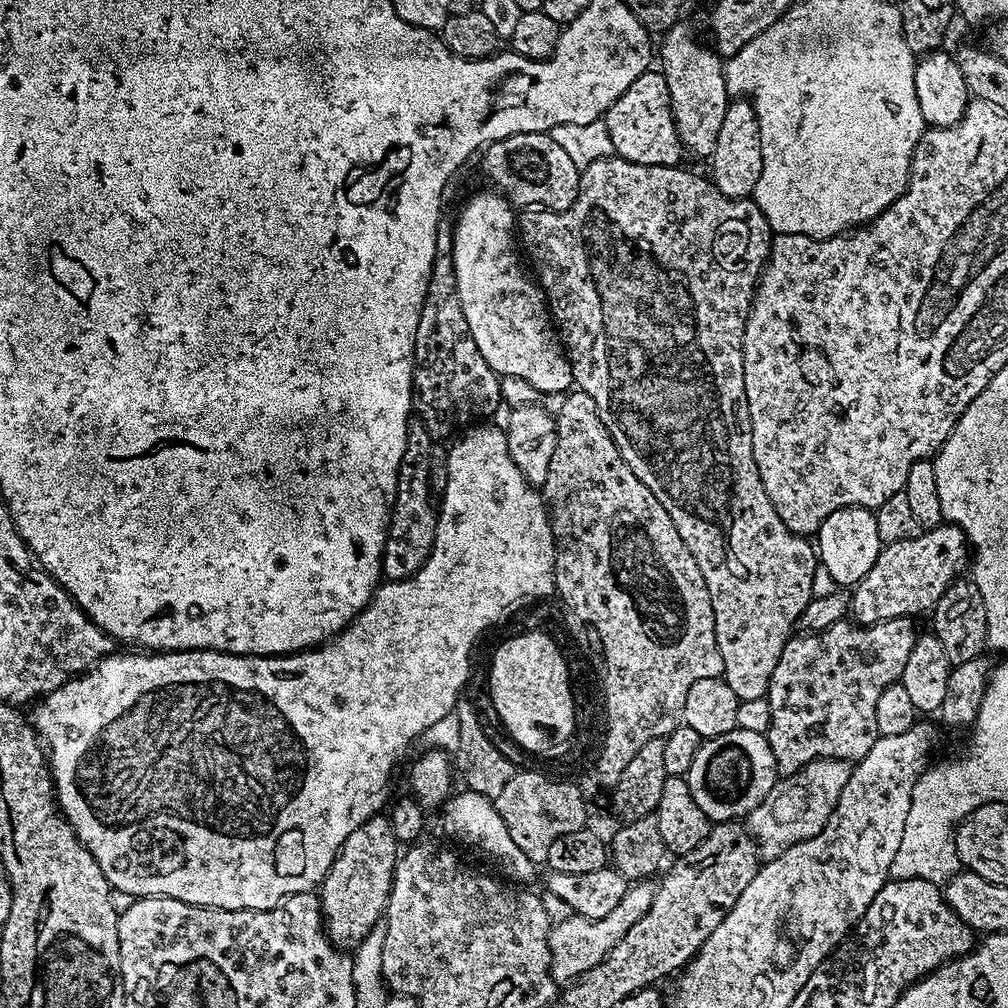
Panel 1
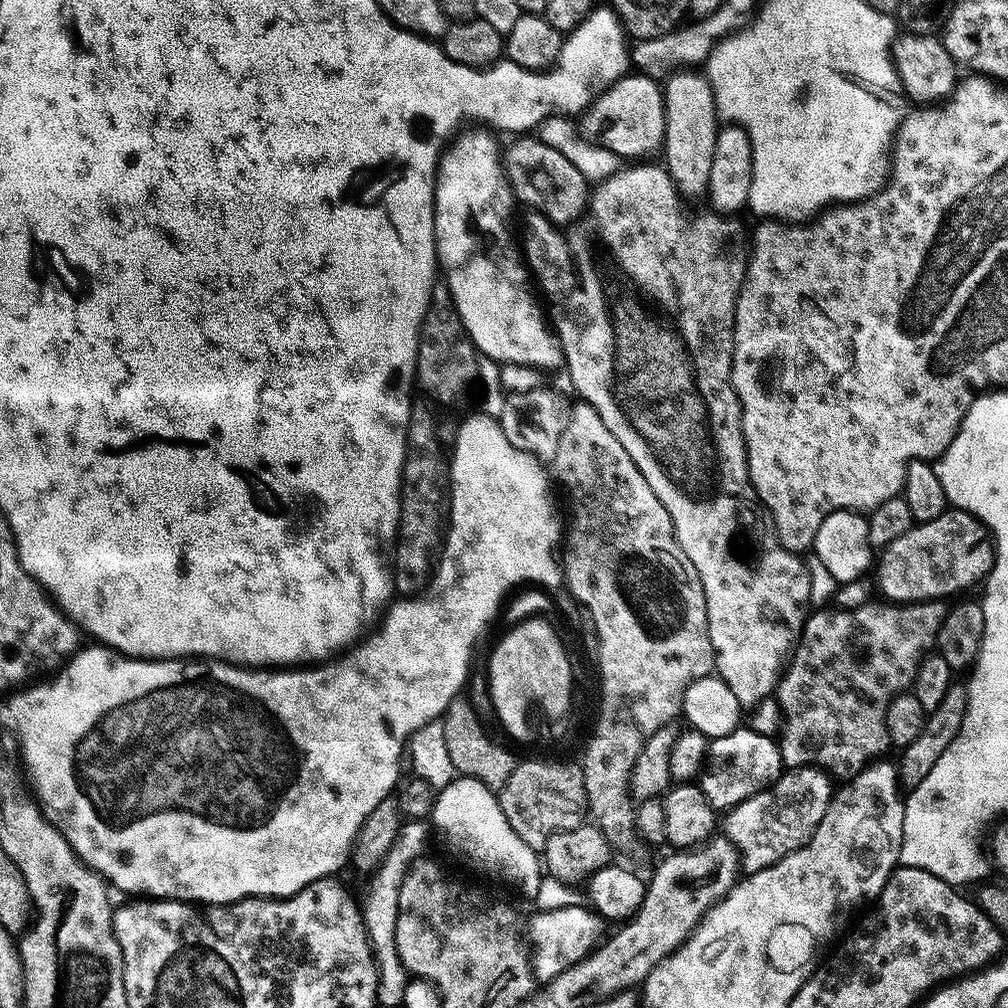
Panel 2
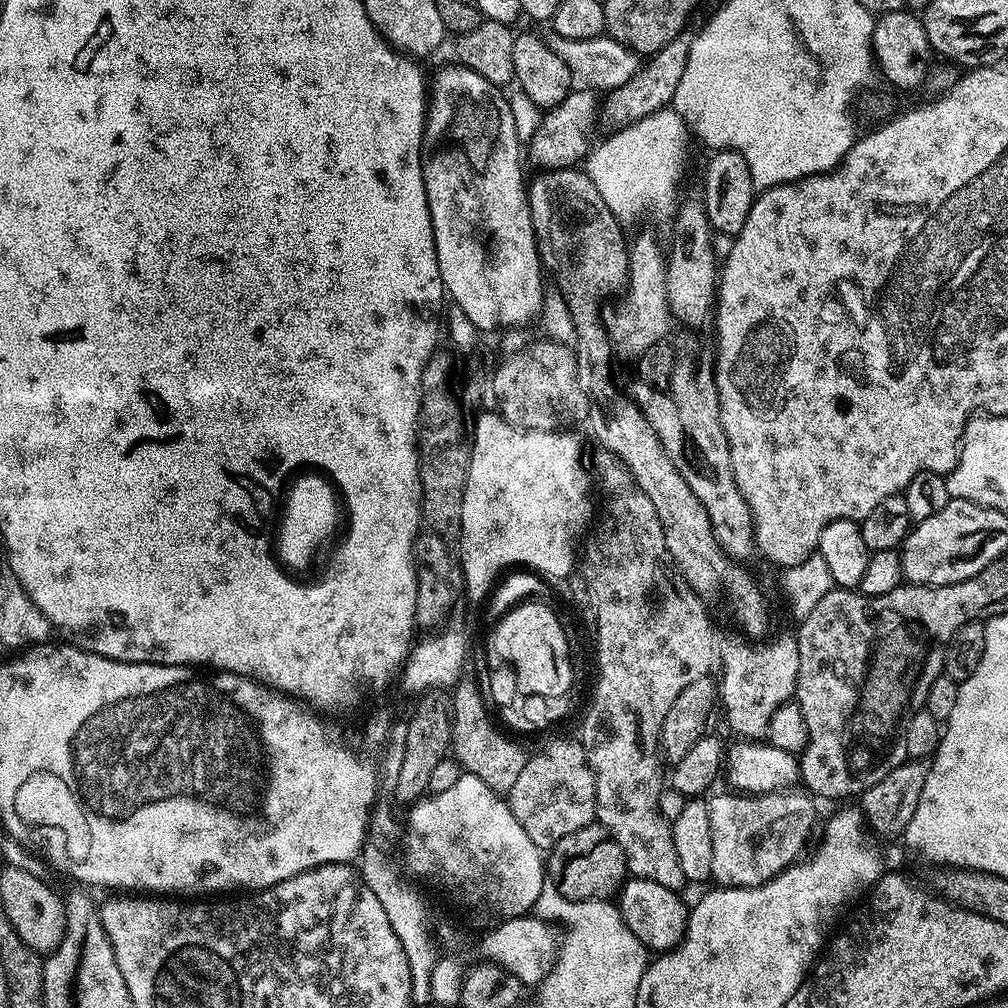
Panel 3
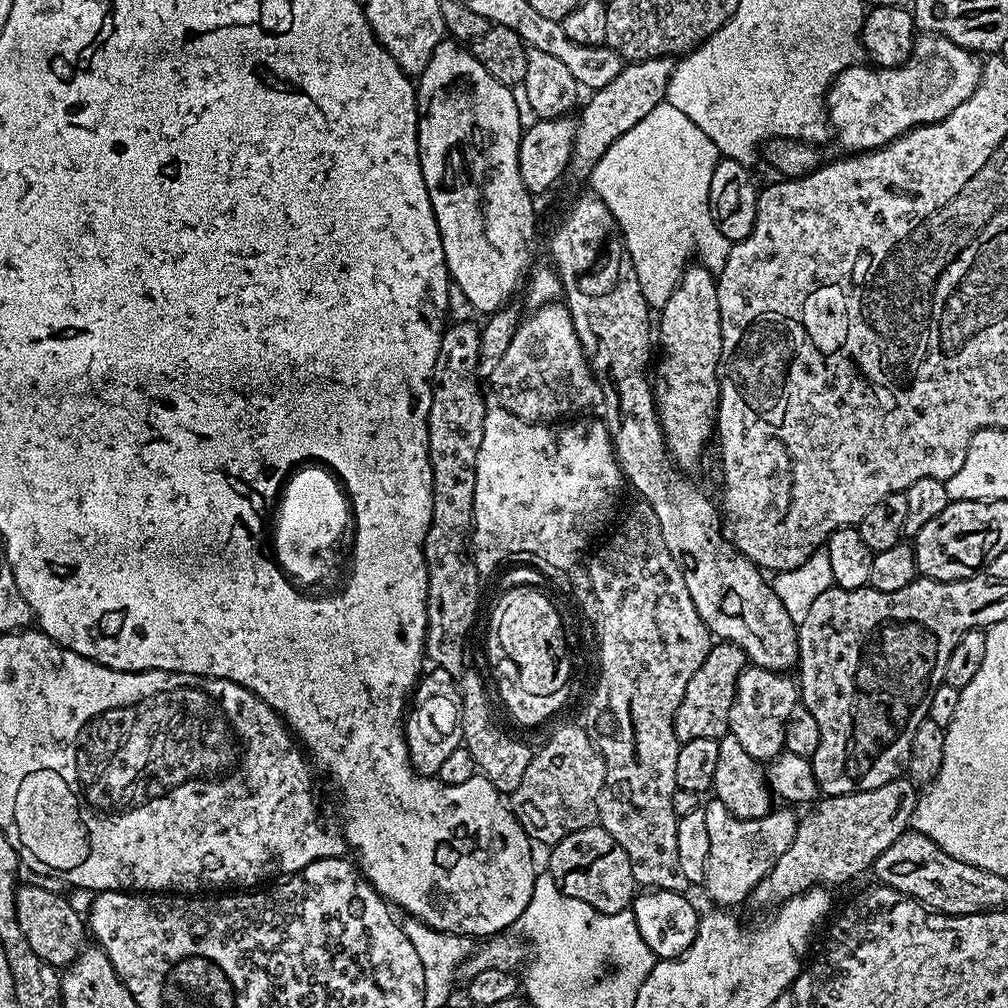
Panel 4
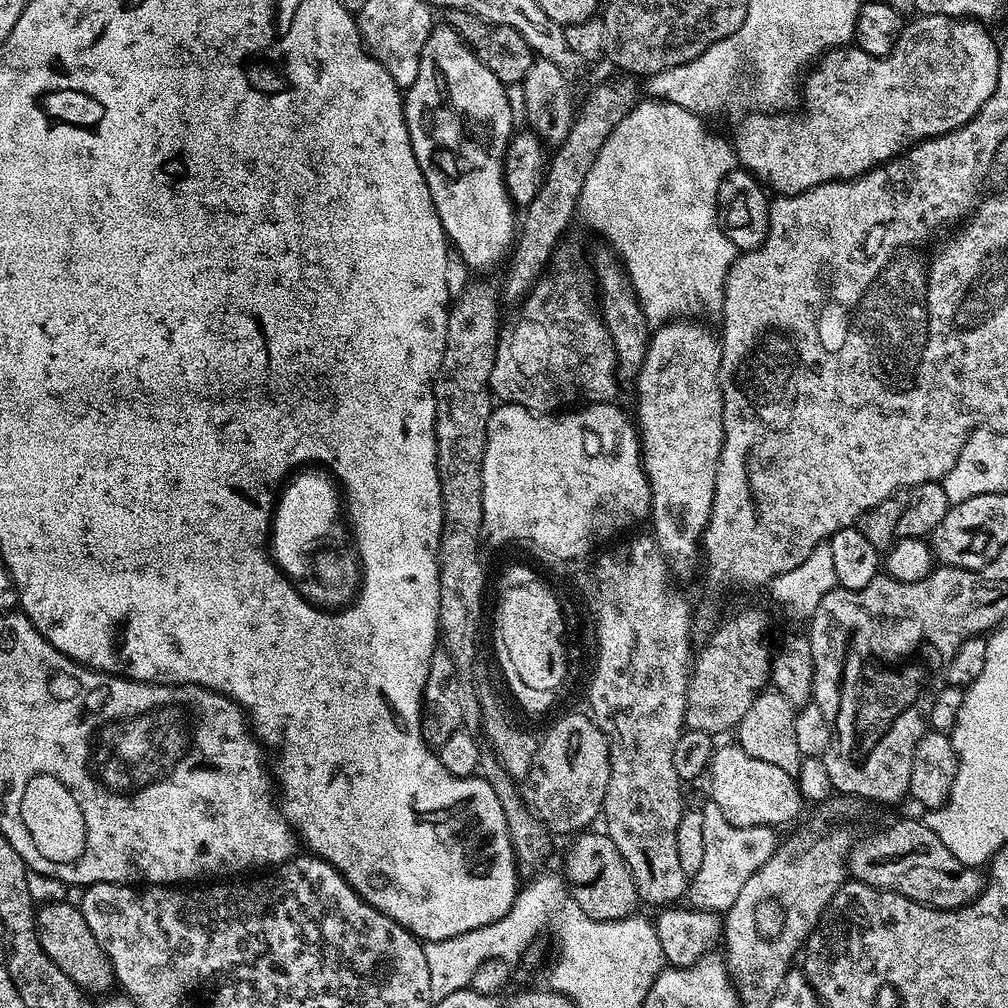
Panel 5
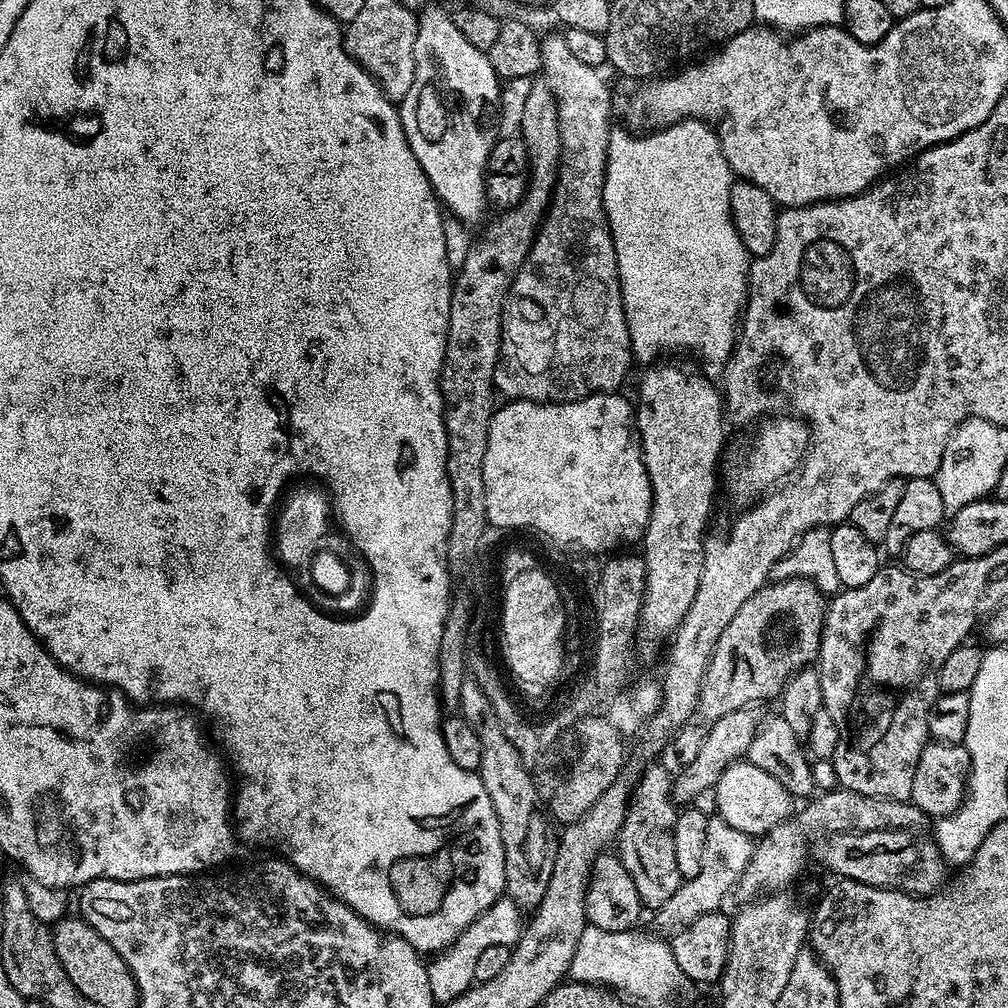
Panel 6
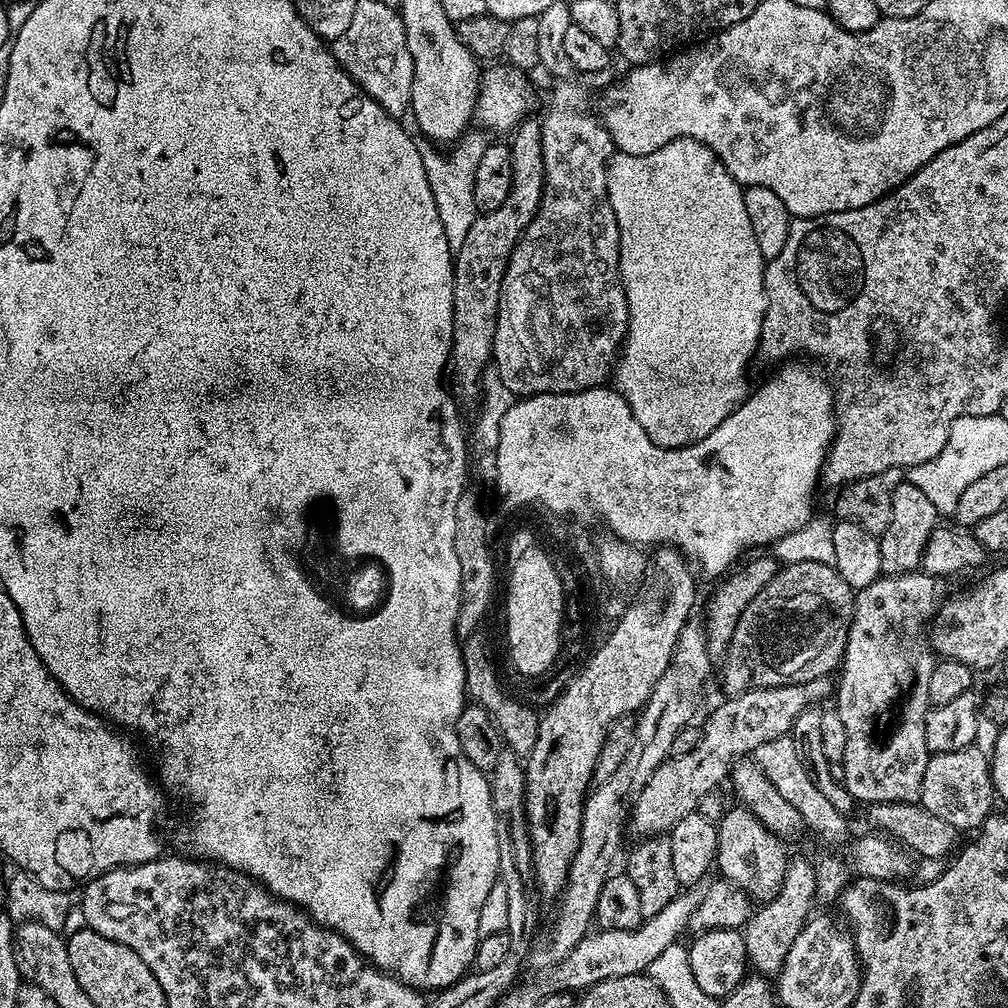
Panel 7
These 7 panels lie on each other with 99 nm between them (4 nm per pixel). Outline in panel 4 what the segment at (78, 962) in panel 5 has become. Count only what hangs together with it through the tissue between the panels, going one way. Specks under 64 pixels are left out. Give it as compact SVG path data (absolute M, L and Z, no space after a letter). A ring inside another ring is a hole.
M29 882L16 890L18 924L22 926L22 934L26 934L26 942L30 942L30 950L34 950L38 958L42 958L57 970L63 970L73 964L86 947L85 917L76 913L75 906L66 897L67 895L44 890Z

